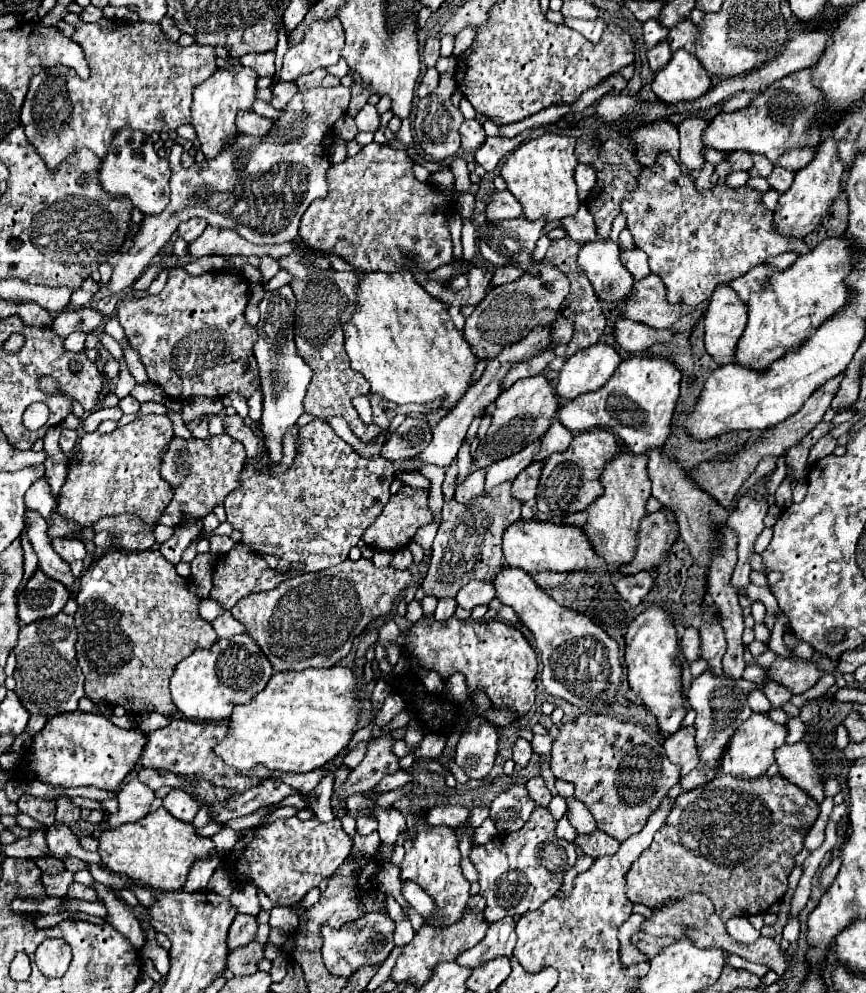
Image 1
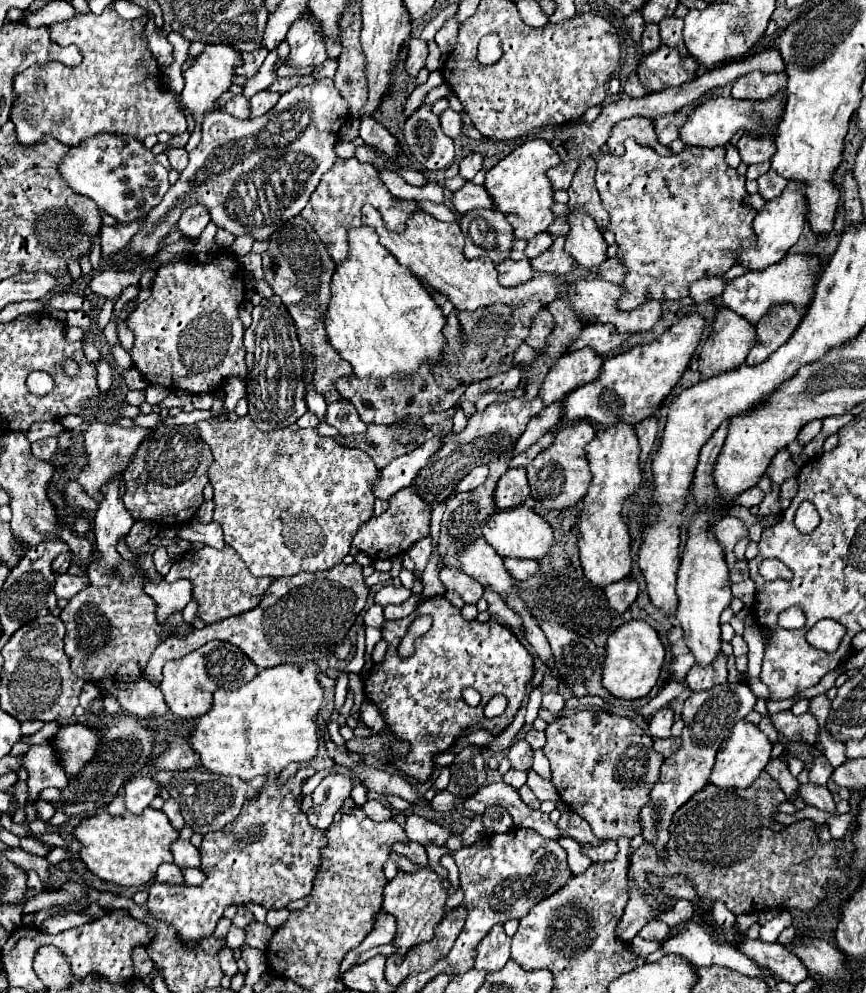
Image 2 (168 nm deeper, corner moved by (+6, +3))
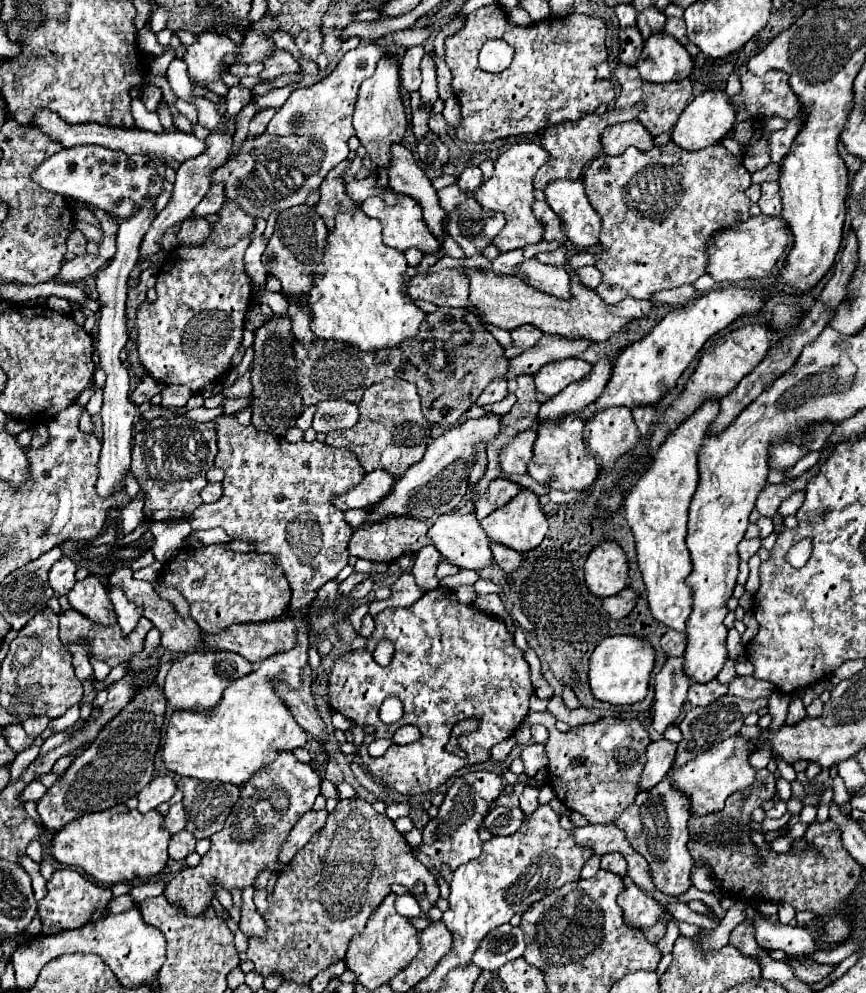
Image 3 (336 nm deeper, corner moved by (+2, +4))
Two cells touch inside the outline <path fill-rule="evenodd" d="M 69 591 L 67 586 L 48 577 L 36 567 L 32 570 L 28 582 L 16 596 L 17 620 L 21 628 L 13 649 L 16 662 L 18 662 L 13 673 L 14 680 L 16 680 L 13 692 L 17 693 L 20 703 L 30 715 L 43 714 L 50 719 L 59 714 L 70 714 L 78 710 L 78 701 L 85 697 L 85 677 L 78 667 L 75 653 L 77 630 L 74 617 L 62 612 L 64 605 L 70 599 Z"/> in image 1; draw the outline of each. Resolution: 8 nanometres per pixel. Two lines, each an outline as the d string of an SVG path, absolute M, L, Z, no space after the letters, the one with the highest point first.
M38 567L34 568L30 579L16 596L19 625L27 626L30 622L56 616L70 599L69 591L67 586L48 577Z
M62 611L52 618L42 618L21 626L13 649L18 662L13 673L16 680L13 692L17 693L20 703L30 715L43 714L50 719L78 710L78 701L85 697L85 677L78 667L76 641L74 617Z

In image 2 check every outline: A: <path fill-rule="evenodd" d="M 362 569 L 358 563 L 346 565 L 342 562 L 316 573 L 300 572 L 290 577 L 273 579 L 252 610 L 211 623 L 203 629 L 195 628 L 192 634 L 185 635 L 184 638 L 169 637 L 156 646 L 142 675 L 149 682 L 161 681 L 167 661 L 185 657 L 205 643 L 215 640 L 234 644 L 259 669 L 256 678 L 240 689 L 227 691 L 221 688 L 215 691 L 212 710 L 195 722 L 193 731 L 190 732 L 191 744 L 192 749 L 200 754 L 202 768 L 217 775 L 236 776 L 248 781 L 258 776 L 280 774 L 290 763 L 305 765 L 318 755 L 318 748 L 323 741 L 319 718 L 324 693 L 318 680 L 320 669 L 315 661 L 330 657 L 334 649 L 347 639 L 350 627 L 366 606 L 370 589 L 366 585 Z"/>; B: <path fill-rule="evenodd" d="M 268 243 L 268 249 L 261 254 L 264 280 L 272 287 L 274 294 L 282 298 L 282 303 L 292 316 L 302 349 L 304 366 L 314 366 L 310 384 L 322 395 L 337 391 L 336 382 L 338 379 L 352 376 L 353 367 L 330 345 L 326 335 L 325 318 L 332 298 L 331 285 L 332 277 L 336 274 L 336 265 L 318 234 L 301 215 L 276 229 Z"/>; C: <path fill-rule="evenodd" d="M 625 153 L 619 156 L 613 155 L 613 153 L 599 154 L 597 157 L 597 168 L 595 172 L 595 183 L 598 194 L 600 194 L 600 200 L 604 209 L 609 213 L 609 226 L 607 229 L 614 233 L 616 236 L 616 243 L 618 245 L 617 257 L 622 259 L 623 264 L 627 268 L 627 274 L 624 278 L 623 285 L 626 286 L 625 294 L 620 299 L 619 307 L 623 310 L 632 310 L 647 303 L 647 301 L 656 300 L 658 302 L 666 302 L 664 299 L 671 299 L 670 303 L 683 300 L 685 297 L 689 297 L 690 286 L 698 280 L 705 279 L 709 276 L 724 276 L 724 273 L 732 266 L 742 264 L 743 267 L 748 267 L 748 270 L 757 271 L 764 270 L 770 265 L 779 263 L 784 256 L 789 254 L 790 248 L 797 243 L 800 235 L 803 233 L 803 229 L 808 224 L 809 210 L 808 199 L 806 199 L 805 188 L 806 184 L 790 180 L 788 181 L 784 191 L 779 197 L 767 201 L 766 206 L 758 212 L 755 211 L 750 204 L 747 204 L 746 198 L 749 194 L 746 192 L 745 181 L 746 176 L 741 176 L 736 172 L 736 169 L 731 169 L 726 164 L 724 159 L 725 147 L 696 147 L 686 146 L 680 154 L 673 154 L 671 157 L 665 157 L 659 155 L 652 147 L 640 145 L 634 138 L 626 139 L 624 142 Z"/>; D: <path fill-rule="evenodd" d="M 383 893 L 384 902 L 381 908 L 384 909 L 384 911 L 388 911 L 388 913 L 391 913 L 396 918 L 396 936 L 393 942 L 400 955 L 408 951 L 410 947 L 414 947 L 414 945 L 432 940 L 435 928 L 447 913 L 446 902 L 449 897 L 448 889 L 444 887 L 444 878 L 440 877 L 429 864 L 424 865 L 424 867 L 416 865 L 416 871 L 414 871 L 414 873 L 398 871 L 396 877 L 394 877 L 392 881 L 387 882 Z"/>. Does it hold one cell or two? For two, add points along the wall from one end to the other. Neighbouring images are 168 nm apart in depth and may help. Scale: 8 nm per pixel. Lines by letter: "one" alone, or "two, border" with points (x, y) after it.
A: two, border (314, 662), (308, 661), (303, 665), (284, 663), (259, 669)
B: one
C: two, border (759, 212), (751, 224), (755, 240), (742, 244), (737, 258), (738, 263)
D: one

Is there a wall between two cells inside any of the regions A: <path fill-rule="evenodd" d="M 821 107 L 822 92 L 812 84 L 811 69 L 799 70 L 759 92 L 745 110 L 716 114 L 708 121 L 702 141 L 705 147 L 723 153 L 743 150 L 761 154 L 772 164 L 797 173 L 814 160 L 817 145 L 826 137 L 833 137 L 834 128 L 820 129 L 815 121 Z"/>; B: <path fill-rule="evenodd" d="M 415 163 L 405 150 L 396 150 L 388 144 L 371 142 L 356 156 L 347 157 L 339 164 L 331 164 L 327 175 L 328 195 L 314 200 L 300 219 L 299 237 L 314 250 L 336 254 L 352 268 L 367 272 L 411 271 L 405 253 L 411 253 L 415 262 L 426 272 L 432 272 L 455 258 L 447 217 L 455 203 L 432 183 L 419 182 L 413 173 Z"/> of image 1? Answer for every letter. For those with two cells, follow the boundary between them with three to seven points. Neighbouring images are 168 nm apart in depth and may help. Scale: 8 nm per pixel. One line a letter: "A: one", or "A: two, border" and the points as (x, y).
A: two, border (816, 146), (792, 147), (778, 159), (777, 164)
B: one

